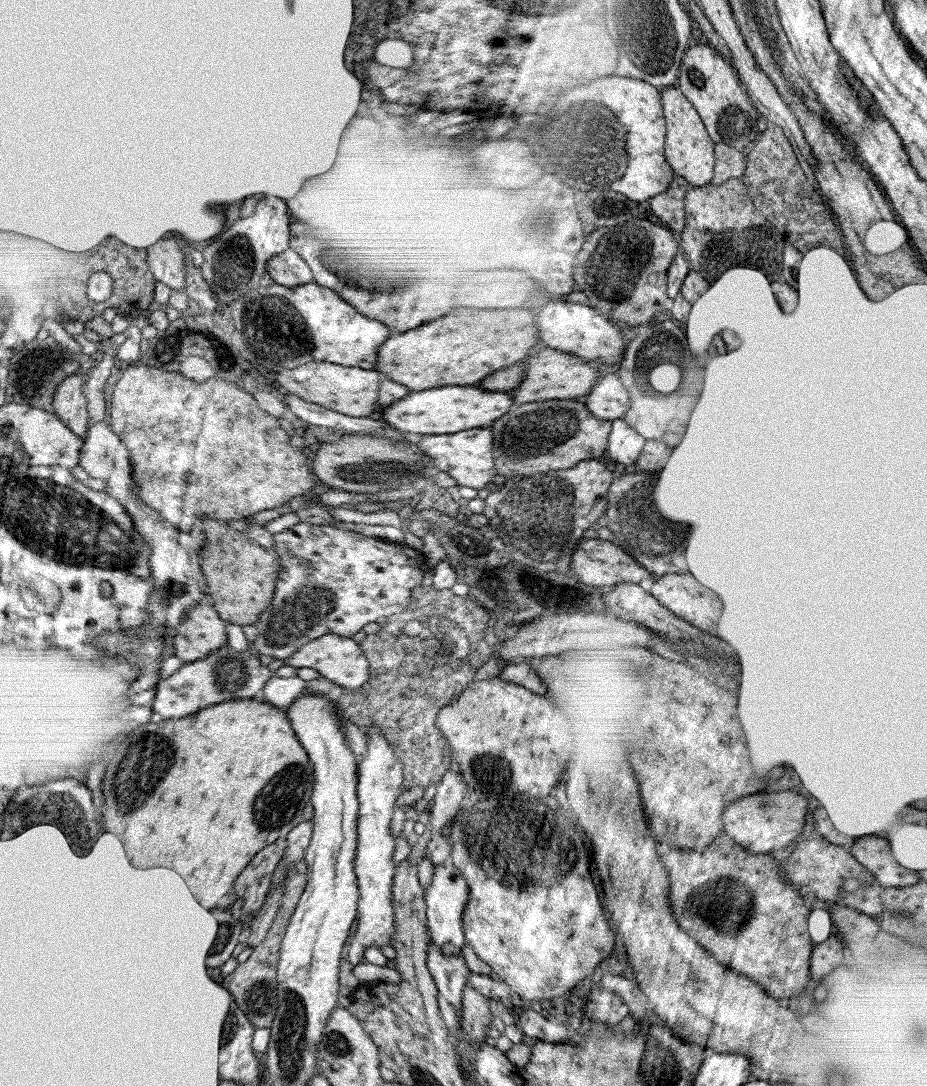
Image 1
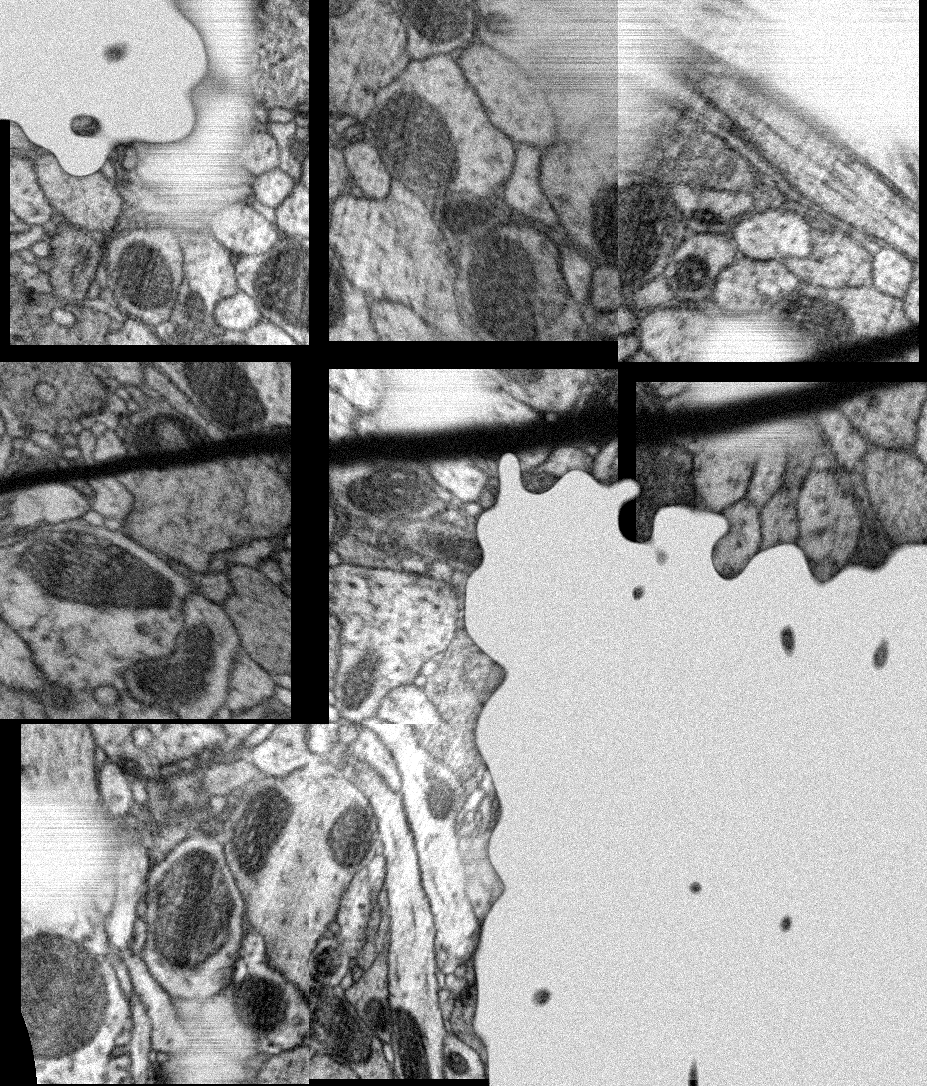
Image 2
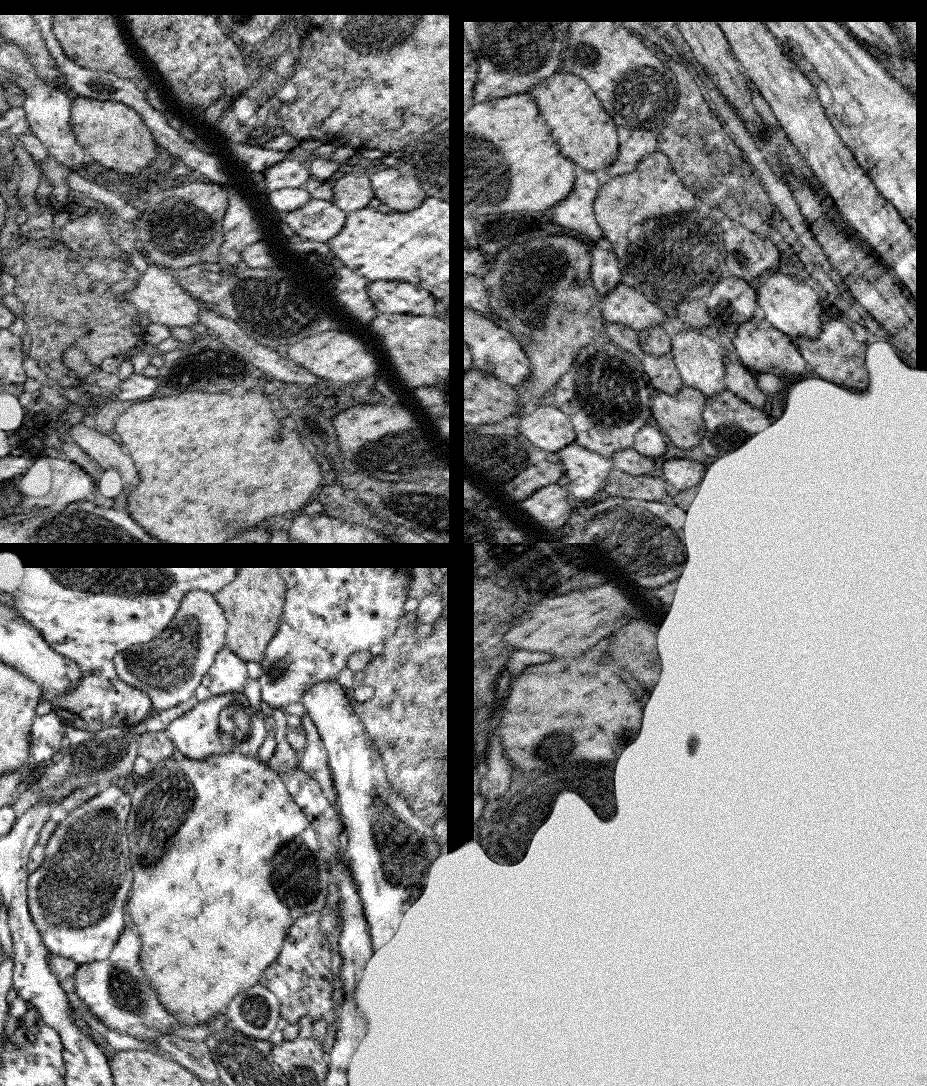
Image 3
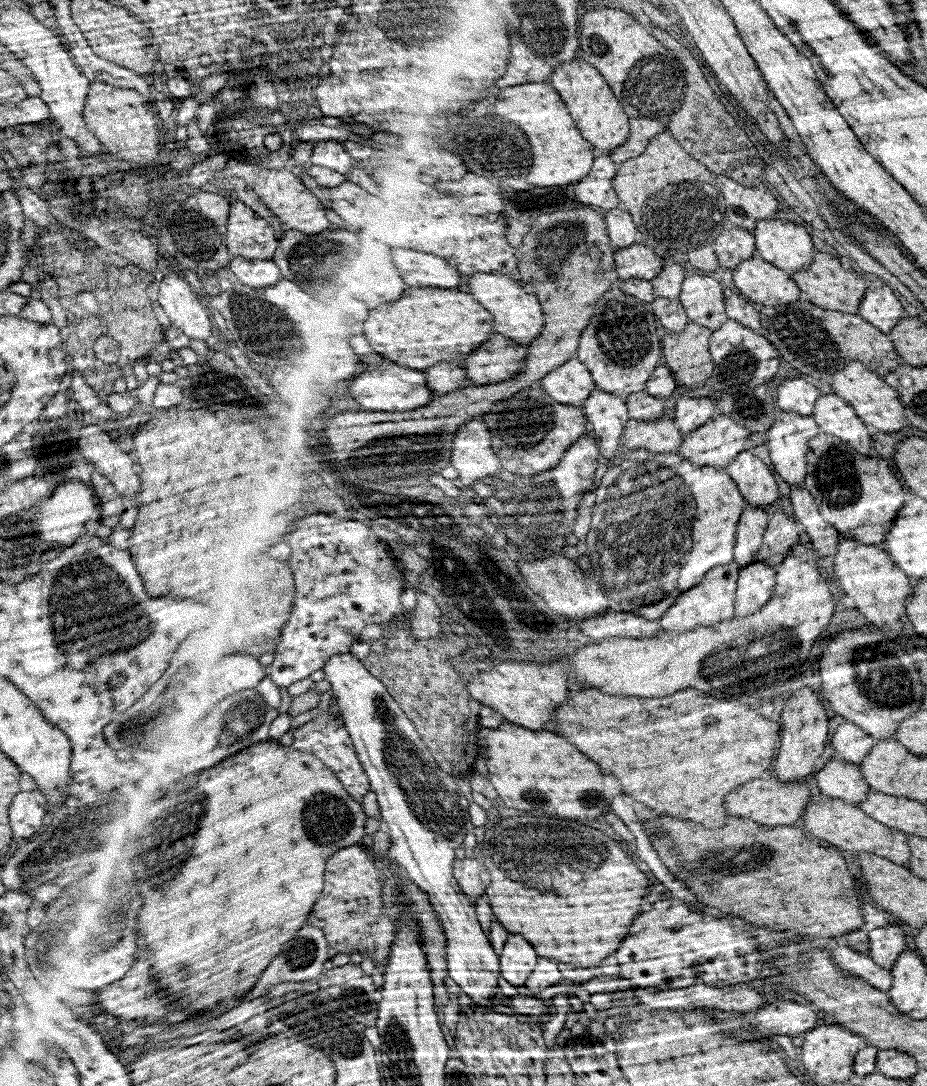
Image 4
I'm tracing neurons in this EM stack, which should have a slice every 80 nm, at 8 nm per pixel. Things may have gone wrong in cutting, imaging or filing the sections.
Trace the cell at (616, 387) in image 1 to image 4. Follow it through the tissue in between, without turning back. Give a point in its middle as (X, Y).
(571, 383)

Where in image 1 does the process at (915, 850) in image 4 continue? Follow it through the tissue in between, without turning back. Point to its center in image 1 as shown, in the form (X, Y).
(926, 915)

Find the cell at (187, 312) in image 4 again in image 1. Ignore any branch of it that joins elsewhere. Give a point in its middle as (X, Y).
(168, 262)

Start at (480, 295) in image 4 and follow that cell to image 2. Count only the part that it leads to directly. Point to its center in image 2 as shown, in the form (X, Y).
(502, 417)

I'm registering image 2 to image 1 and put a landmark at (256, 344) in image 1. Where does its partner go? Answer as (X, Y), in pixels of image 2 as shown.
(217, 413)

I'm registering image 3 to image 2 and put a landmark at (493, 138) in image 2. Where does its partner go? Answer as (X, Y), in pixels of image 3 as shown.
(560, 168)

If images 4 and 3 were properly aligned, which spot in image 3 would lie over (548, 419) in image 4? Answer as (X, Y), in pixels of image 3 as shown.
(520, 457)

